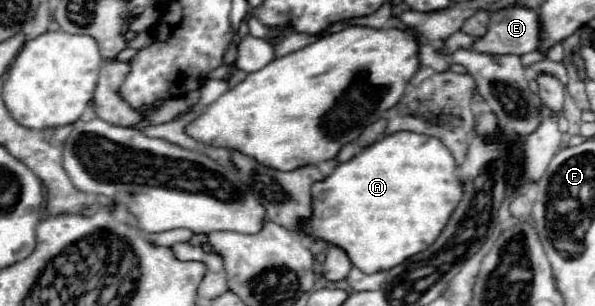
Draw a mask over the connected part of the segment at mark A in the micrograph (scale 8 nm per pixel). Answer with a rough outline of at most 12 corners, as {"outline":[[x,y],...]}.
{"outline":[[396,132],[312,186],[304,232],[362,272],[434,244],[462,190],[438,138]]}

